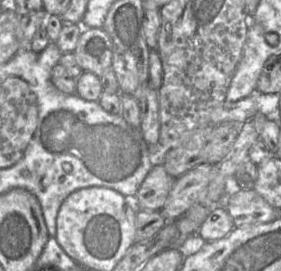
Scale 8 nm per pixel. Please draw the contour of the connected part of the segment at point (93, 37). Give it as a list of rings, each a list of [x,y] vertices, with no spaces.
[[[83,28],[73,53],[83,72],[100,77],[112,67],[112,41],[102,28]]]

